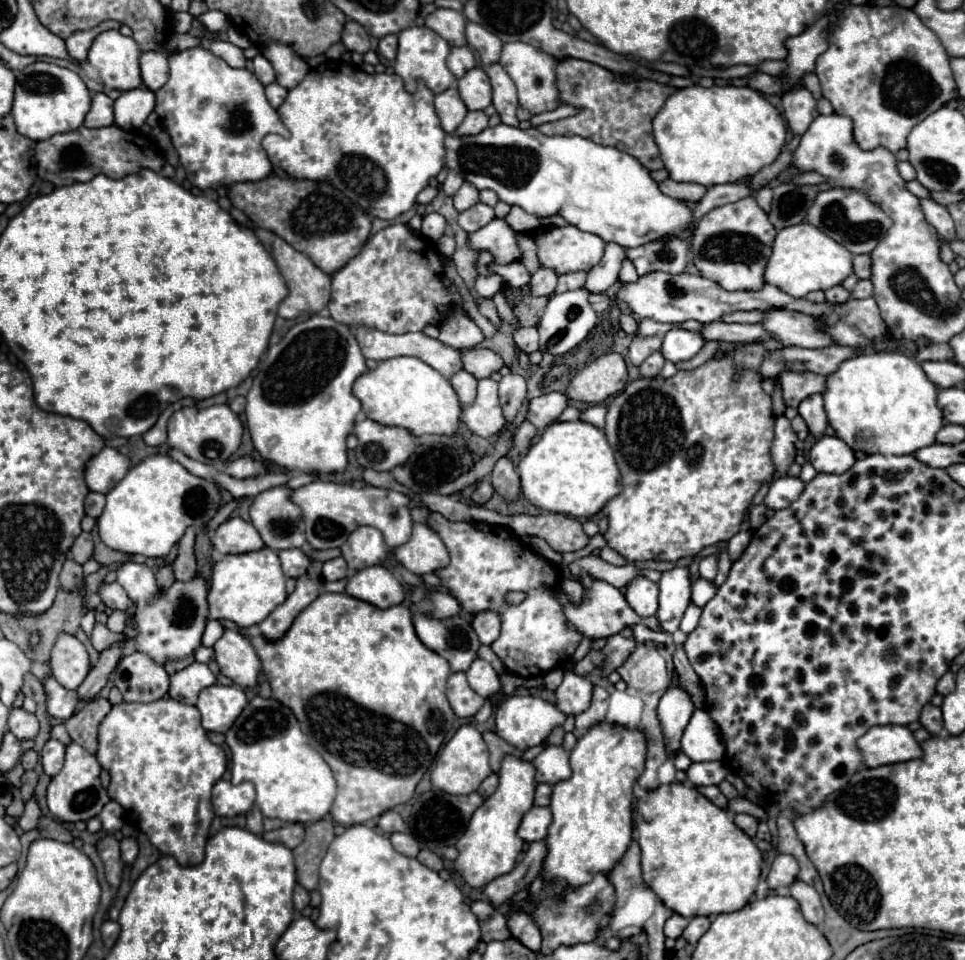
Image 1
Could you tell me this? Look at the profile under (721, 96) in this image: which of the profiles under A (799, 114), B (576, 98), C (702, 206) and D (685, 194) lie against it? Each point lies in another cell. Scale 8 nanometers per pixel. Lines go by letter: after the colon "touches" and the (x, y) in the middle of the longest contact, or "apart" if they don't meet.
A: touches (785, 124)
B: touches (652, 128)
C: touches (720, 183)
D: touches (688, 181)

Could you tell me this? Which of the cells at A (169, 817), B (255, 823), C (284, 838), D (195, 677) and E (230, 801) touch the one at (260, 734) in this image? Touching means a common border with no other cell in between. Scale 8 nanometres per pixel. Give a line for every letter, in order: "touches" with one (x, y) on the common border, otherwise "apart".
A: touches (228, 757)
B: touches (260, 810)
C: touches (296, 822)
D: apart
E: touches (248, 782)

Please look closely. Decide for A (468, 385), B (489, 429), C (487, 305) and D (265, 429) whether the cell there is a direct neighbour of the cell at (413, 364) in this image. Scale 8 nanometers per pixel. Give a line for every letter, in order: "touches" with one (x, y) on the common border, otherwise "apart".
A: touches (455, 392)
B: touches (460, 414)
C: apart
D: touches (354, 394)

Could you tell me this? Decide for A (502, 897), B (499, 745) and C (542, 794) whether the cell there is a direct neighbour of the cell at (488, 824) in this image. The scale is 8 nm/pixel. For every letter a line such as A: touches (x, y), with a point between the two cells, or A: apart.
A: touches (506, 873)
B: touches (504, 757)
C: touches (534, 794)

